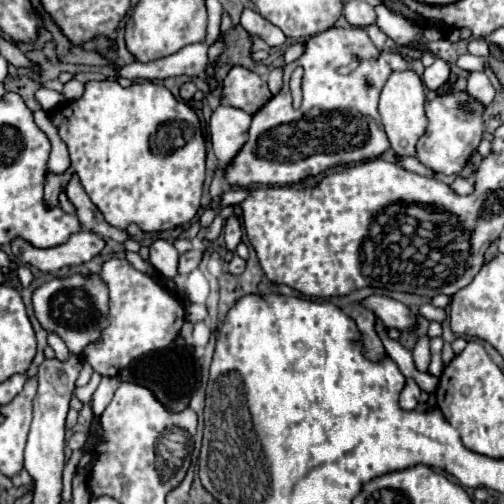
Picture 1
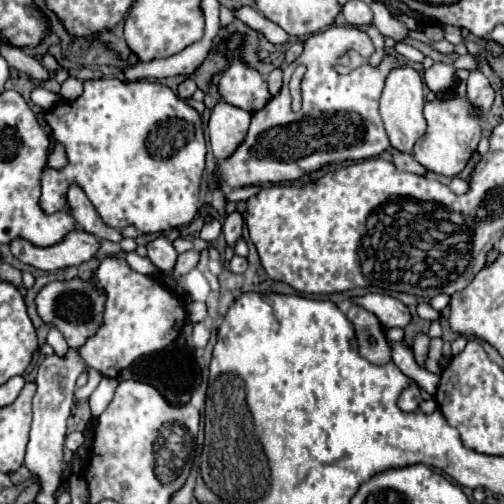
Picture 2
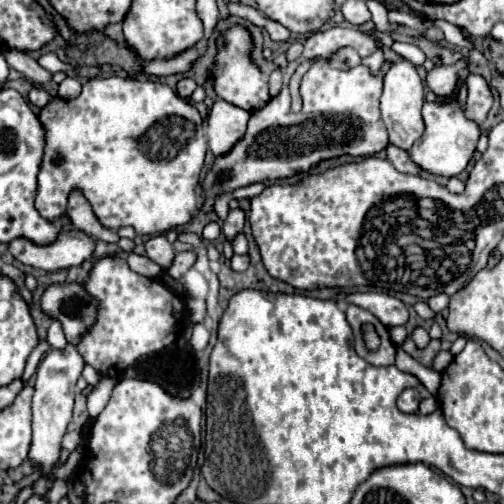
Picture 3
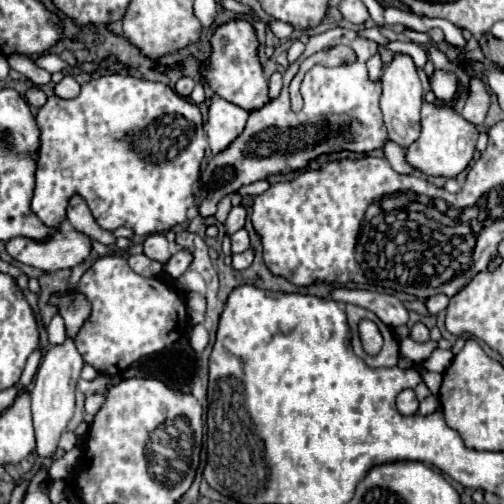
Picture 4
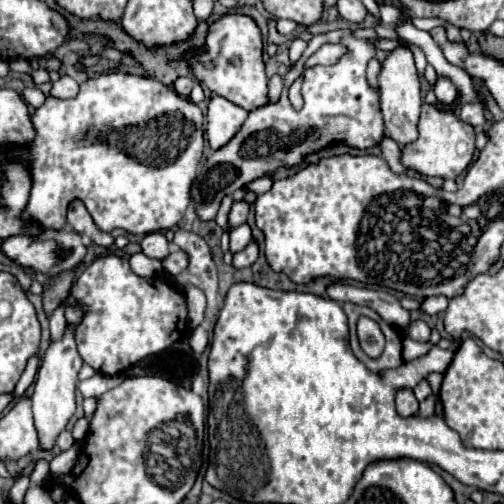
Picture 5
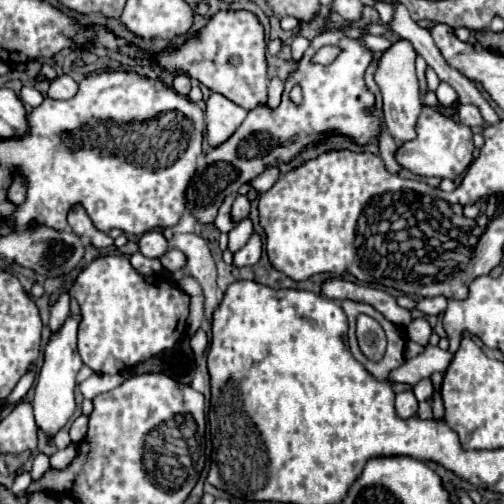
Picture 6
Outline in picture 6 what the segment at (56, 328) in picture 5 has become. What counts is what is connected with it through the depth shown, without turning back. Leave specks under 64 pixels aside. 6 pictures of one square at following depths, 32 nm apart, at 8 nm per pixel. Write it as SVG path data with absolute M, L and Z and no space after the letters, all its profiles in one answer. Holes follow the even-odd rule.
M62 292L56 298L56 302L50 306L50 328L52 328L52 332L56 328L60 328L60 324L66 320L68 312L70 312L70 296L68 296L68 292Z

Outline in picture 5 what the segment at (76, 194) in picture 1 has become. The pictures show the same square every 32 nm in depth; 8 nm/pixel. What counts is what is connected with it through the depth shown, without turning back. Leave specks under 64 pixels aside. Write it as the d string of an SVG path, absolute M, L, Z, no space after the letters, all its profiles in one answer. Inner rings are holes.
M72 202L70 204L70 208L68 208L68 224L80 234L80 236L88 236L94 244L98 244L98 246L112 246L114 244L114 238L110 236L110 234L106 234L106 232L102 232L96 224L94 224L94 220L92 220L92 216L88 214L88 210L84 208L84 204L82 202Z

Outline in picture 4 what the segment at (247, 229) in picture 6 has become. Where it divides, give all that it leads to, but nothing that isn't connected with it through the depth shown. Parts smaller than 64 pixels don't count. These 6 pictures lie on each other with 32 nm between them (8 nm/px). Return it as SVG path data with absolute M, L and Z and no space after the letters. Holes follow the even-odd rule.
M240 228L238 232L234 232L230 236L230 242L232 242L232 252L244 252L244 250L248 250L248 246L250 246L248 230L246 228Z

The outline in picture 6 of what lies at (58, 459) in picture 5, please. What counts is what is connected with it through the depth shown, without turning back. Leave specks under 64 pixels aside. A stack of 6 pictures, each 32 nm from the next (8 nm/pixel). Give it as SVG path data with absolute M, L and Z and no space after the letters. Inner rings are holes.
M70 444L68 448L54 452L50 460L52 460L52 466L56 466L56 468L64 468L74 456L76 456L76 444ZM56 458L60 458L60 460L56 460Z

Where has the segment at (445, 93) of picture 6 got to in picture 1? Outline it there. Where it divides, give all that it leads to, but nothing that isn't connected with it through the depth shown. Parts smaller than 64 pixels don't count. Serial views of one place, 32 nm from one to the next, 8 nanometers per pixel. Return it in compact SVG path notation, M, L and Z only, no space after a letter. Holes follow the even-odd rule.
M436 60L430 68L424 70L422 74L422 82L430 88L430 90L440 90L446 82L450 80L450 64L444 60Z

